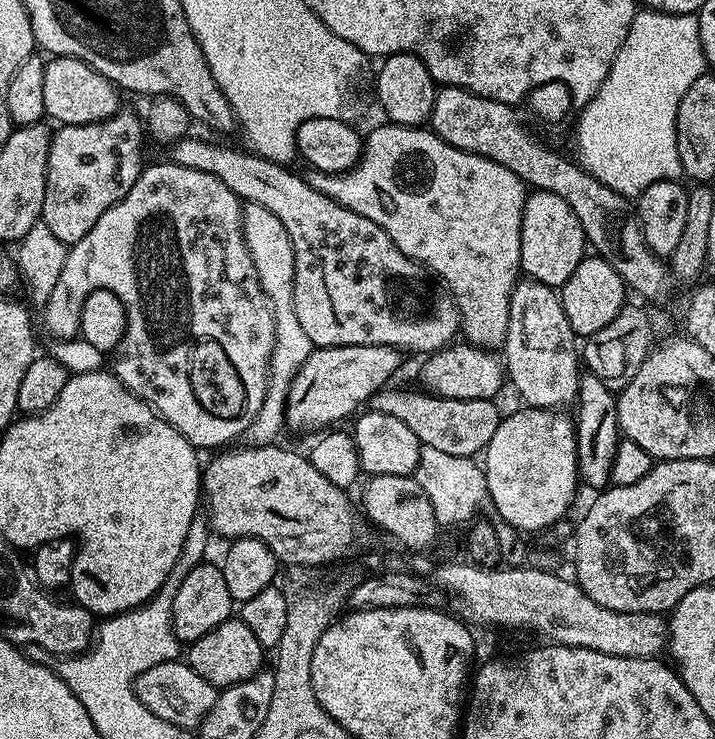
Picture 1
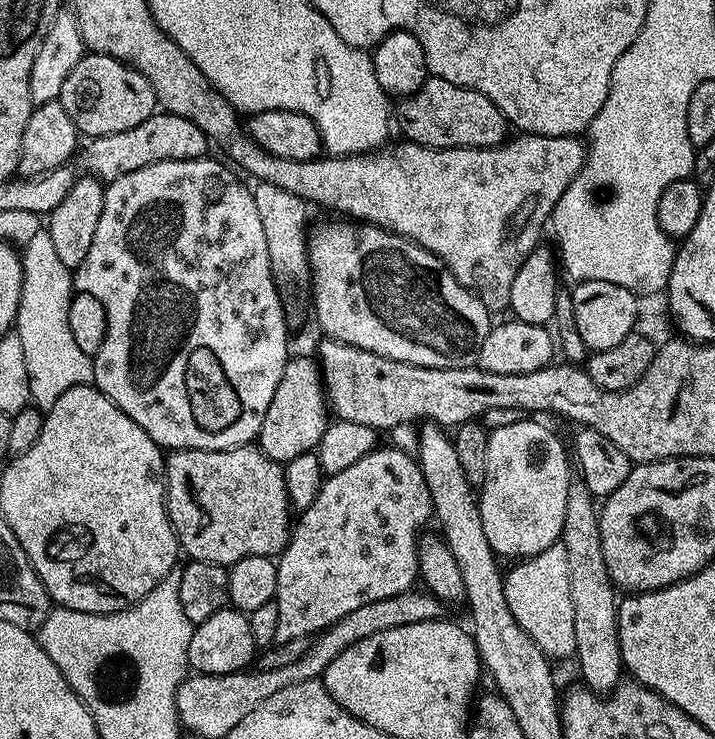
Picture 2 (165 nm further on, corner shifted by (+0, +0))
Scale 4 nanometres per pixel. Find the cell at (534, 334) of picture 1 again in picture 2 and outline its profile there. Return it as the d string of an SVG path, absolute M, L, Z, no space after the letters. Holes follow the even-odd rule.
M573 479L566 490L566 518L560 540L566 546L566 559L570 561L570 598L574 602L576 639L574 660L580 663L583 687L597 694L608 694L622 680L620 632L616 628L618 592L610 578L610 570L606 570L600 537L600 513L597 505L592 503L592 491L583 480Z

